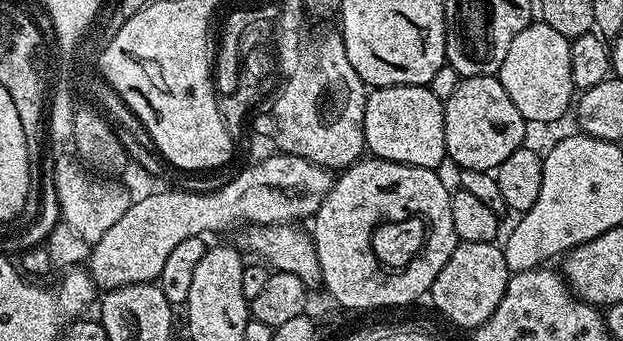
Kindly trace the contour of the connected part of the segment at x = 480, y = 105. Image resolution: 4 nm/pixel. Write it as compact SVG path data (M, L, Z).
M499 76L490 77L466 77L461 80L460 85L454 91L454 95L450 95L450 99L444 102L444 130L446 131L446 157L449 162L460 165L461 170L473 169L474 171L495 171L499 165L506 163L507 157L514 155L514 151L521 148L525 144L524 128L526 122L522 114L518 111L518 107L514 107L514 102L510 100L510 95L506 95L506 87L502 87Z

